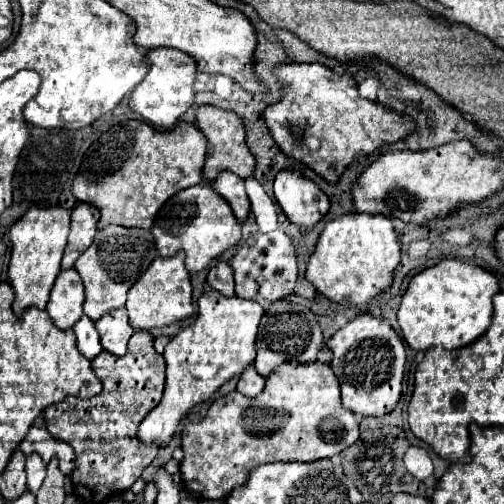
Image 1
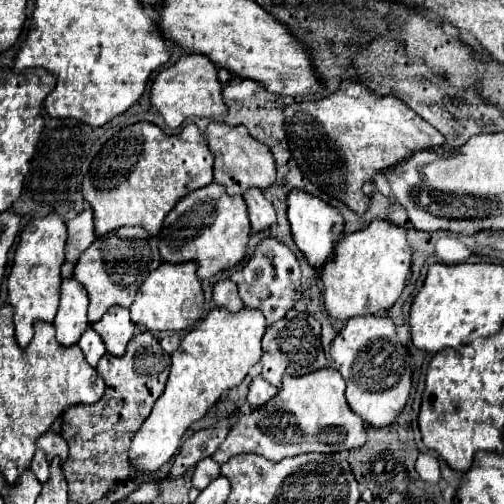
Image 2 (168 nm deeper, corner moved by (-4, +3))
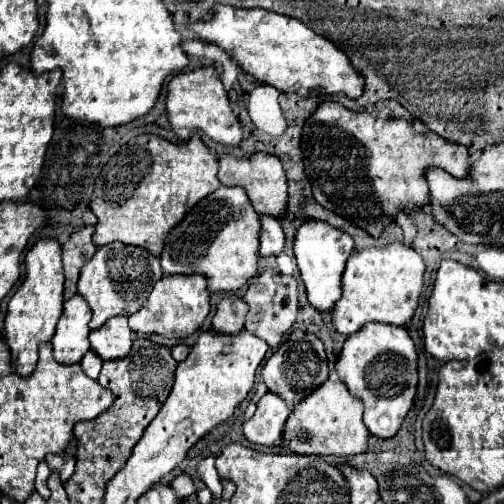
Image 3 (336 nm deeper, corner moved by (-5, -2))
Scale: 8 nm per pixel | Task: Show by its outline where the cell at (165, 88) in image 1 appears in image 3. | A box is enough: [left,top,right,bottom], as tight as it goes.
[166,67,242,145]

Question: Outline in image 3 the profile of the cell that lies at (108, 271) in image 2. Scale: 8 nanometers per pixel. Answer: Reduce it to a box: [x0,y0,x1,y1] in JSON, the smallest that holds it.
[78,243,162,327]

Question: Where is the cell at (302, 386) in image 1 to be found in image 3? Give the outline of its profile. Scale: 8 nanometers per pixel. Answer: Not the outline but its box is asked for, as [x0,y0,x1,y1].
[278,381,370,457]

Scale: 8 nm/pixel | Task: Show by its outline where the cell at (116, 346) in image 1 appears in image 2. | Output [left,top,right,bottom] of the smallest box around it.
[91,306,135,356]

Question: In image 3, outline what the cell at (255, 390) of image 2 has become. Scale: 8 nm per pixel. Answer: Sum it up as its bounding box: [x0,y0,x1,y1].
[244,393,290,447]

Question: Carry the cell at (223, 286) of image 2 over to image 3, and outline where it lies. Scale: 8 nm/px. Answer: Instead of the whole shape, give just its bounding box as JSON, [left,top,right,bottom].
[212,295,248,333]

